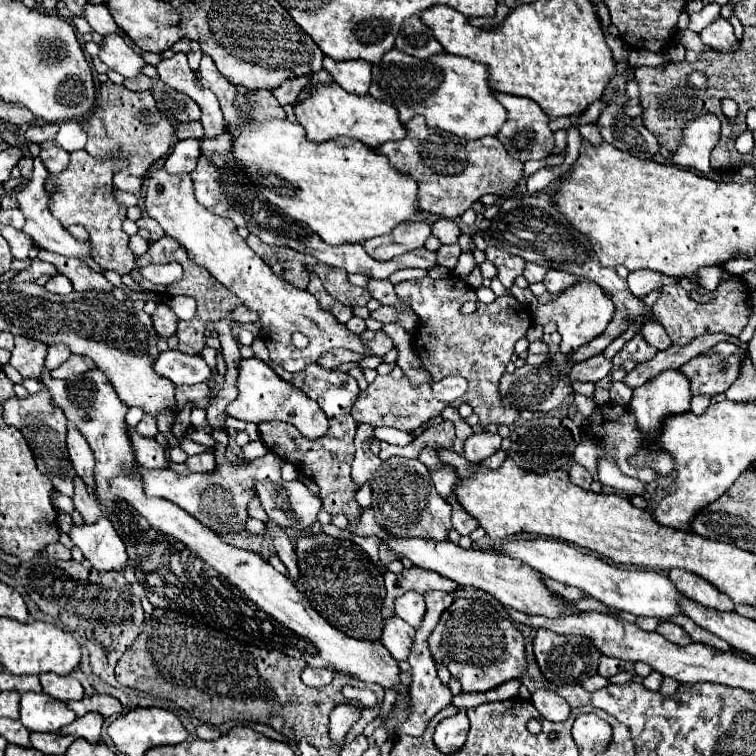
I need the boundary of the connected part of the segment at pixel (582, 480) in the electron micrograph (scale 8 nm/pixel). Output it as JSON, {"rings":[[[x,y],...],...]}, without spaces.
{"rings":[[[573,465],[571,469],[569,469],[569,479],[571,479],[571,483],[575,483],[577,487],[581,487],[581,489],[589,489],[591,487],[591,481],[593,481],[593,477],[587,473],[587,469],[585,467],[581,467],[581,465]]]}

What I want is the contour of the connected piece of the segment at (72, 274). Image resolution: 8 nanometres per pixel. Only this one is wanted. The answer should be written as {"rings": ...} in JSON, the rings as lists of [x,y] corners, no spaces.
{"rings":[[[41,249],[39,259],[47,261],[47,263],[53,263],[57,267],[57,273],[67,275],[71,279],[75,291],[103,291],[103,293],[113,293],[113,289],[115,289],[101,273],[89,269],[79,259],[63,257],[63,255],[45,251],[45,249]]]}

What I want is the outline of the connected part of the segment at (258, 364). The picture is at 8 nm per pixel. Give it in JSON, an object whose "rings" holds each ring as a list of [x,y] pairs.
{"rings":[[[257,357],[243,359],[239,363],[237,387],[239,387],[239,397],[227,407],[227,415],[231,415],[235,419],[241,419],[245,423],[255,423],[255,425],[259,425],[263,421],[273,421],[273,419],[287,421],[287,423],[293,423],[295,427],[299,427],[299,431],[307,439],[321,437],[329,427],[327,417],[323,415],[321,407],[313,399],[307,399],[307,395],[301,389],[283,381],[269,365],[265,365]]]}

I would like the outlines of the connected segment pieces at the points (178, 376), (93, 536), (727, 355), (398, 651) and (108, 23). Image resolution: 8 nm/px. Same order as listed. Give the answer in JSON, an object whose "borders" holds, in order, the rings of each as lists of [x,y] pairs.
{"borders":[[[[181,351],[161,353],[155,361],[155,371],[175,385],[197,385],[213,379],[213,371],[201,355],[187,355]]],[[[101,517],[93,525],[73,527],[69,533],[71,541],[81,549],[83,557],[97,571],[121,571],[127,565],[125,543],[113,529],[107,517]]],[[[717,343],[711,353],[701,353],[687,361],[679,371],[691,381],[693,395],[725,393],[739,377],[747,349],[733,343]]],[[[397,615],[389,617],[383,621],[383,633],[381,633],[381,643],[389,649],[389,653],[397,659],[403,661],[407,659],[407,651],[413,643],[413,627],[399,619]]],[[[87,3],[85,5],[85,19],[93,27],[93,31],[99,33],[101,37],[107,37],[107,35],[113,35],[113,33],[119,35],[119,27],[117,27],[115,19],[111,17],[111,13],[109,13],[109,9],[105,5]]]]}

